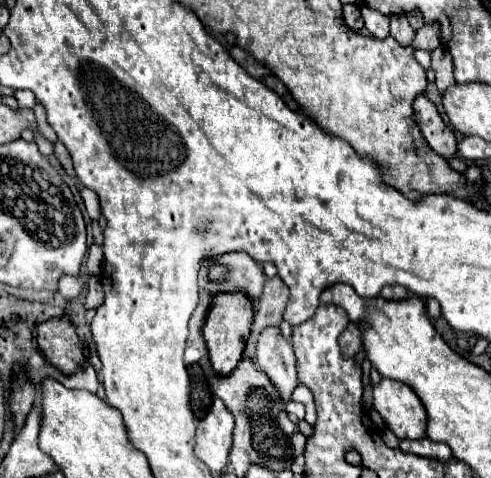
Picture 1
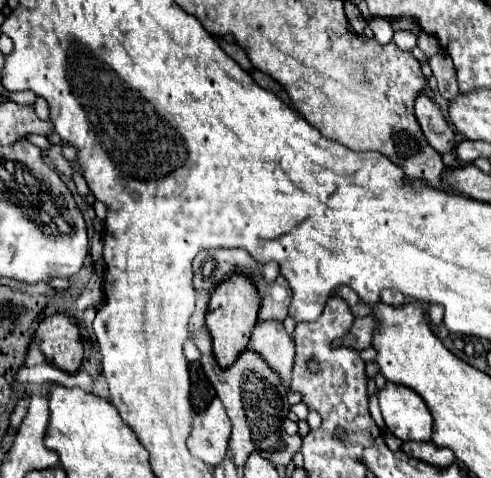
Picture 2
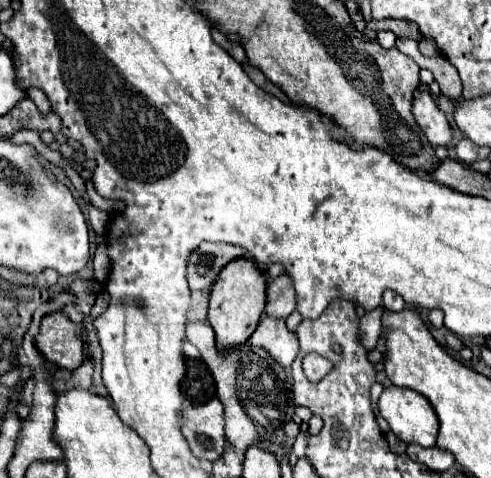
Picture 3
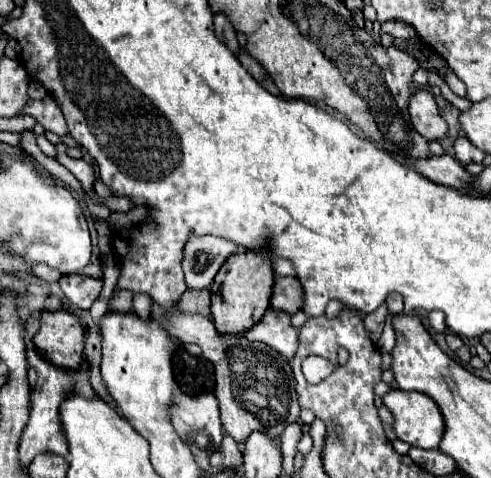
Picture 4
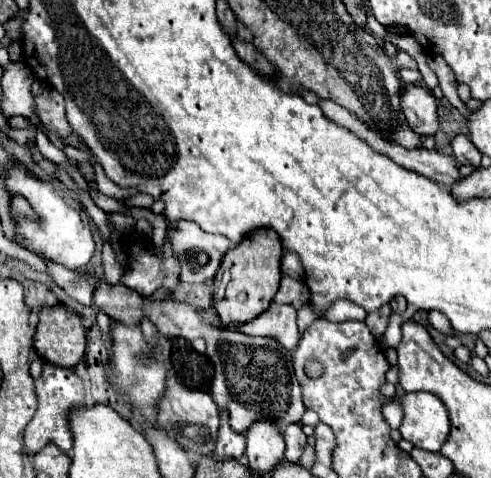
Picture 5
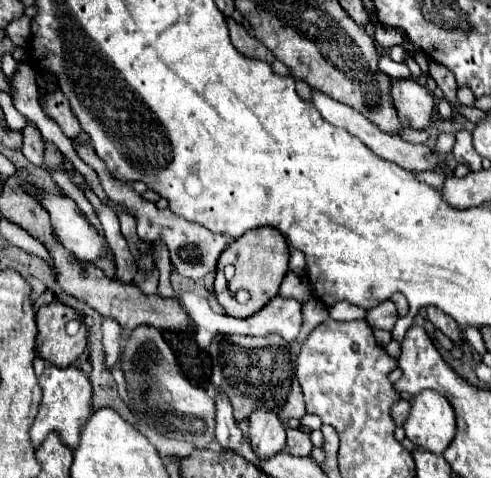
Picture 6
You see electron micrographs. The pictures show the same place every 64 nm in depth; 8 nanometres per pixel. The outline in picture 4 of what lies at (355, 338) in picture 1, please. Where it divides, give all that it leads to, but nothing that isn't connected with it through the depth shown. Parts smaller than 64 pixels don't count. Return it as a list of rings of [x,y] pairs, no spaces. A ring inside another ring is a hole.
[[[382,304],[382,306],[376,308],[374,312],[366,314],[366,318],[364,318],[364,328],[366,328],[366,332],[368,332],[368,336],[370,336],[370,340],[372,340],[374,344],[378,342],[382,330],[384,330],[384,320],[386,320],[386,316],[388,316],[388,308],[386,308],[386,304]]]

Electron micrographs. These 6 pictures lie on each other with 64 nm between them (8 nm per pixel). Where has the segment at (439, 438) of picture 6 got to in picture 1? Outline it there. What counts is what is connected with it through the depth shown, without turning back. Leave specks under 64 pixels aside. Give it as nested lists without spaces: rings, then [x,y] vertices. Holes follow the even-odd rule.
[[[382,378],[382,382],[372,384],[372,392],[376,412],[400,440],[416,440],[426,436],[426,412],[420,404],[420,398],[410,390],[410,386],[390,378]]]

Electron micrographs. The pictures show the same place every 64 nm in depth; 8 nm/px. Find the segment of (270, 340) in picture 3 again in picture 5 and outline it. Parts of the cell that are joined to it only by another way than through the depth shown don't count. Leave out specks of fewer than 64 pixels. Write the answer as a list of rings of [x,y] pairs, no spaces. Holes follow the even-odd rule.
[[[272,302],[270,308],[260,314],[260,318],[234,328],[248,336],[272,338],[288,352],[296,348],[300,338],[300,332],[296,326],[296,310],[288,304],[276,304],[276,302]]]

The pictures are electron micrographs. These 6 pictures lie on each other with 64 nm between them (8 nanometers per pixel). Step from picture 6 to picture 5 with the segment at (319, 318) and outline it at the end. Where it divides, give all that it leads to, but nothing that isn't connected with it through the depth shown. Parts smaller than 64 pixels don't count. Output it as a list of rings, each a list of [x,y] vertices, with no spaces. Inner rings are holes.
[[[302,306],[298,310],[298,328],[300,328],[300,332],[304,332],[314,320],[316,320],[316,314],[312,312],[310,306]]]

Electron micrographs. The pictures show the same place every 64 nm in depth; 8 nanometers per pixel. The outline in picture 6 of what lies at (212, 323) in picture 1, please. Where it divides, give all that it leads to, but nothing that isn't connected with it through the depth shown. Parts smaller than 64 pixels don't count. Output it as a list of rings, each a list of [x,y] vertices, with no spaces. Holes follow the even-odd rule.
[[[270,226],[256,228],[252,232],[242,234],[238,240],[234,240],[224,250],[224,256],[220,256],[220,264],[216,270],[214,296],[228,316],[248,318],[248,316],[256,314],[258,310],[262,310],[278,294],[278,288],[280,288],[286,272],[288,272],[288,246],[286,246],[284,236],[280,236],[280,232],[276,232]],[[228,266],[232,266],[232,270],[234,270],[234,274],[230,278],[226,276]],[[238,290],[248,290],[248,302],[244,302],[244,304],[238,302],[238,298],[236,298]]]

